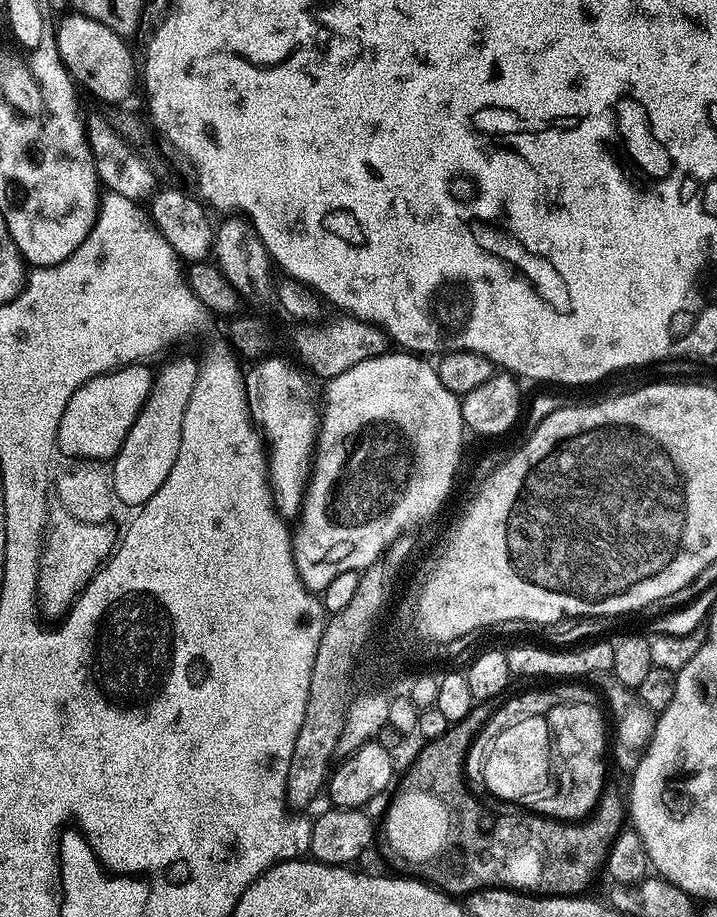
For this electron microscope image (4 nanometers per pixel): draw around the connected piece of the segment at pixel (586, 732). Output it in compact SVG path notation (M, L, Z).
M560 682L557 688L552 688L547 692L546 689L540 688L537 692L520 692L507 697L509 702L518 702L518 722L522 718L534 718L541 714L546 714L548 729L552 735L552 751L554 753L554 776L558 783L555 785L551 794L545 794L535 801L535 811L541 816L550 816L557 820L565 822L575 822L591 813L596 807L596 801L600 799L600 791L604 789L606 777L604 777L604 747L606 749L610 744L610 736L604 733L604 716L595 708L594 705L588 704L594 695L591 687L585 686L580 682Z

